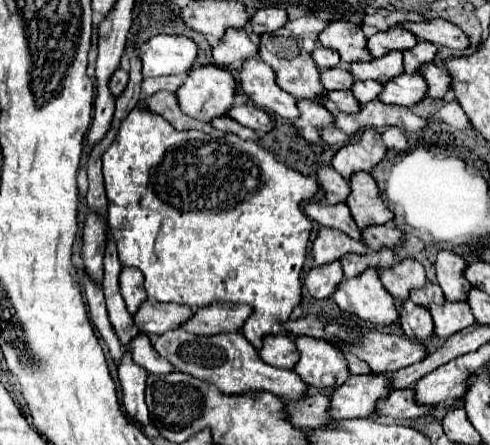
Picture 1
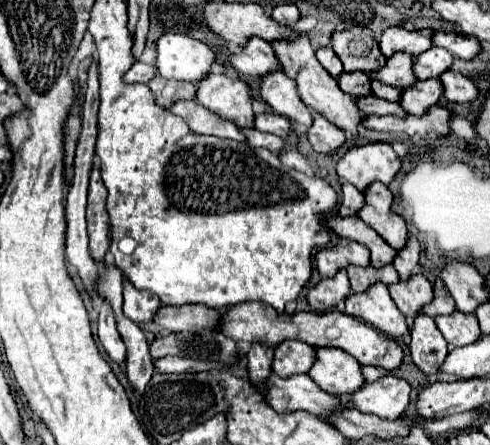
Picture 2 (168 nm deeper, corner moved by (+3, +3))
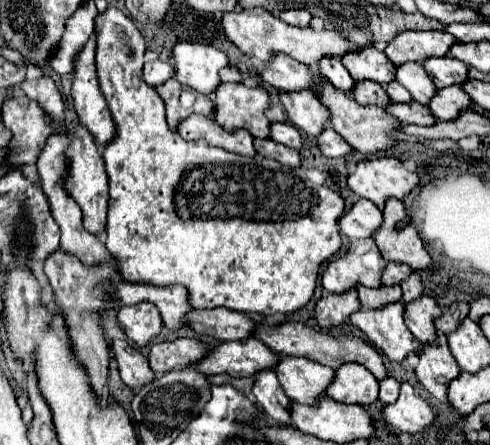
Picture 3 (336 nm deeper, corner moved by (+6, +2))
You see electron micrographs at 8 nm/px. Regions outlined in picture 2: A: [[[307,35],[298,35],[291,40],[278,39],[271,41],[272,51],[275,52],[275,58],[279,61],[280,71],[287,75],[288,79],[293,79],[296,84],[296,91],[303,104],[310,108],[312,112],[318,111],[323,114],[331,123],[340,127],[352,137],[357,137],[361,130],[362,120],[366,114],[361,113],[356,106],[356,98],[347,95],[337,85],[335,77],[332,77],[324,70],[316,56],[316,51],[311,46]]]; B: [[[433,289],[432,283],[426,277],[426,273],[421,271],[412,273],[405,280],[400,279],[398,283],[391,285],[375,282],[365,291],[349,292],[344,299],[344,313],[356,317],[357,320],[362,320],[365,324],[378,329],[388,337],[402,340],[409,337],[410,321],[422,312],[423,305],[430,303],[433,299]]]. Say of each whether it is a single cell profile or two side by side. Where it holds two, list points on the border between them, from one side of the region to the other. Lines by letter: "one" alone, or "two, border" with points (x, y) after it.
A: one
B: two, border (388, 285), (387, 289), (390, 297), (409, 321)

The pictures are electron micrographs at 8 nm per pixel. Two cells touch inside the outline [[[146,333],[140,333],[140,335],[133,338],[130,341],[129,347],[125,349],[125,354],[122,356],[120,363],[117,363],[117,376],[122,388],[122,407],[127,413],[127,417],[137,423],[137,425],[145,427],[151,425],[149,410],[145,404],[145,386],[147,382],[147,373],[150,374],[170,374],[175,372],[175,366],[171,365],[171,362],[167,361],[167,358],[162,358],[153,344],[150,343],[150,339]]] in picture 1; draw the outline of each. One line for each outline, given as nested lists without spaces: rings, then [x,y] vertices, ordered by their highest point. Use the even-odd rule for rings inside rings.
[[[140,333],[140,335],[130,341],[128,348],[132,353],[134,363],[142,366],[150,374],[161,375],[175,372],[175,366],[171,365],[167,358],[162,358],[156,352],[147,336],[146,333]]]
[[[129,348],[125,349],[120,363],[117,363],[117,376],[122,388],[122,407],[127,417],[145,427],[151,425],[149,410],[145,404],[147,371],[134,363]]]

